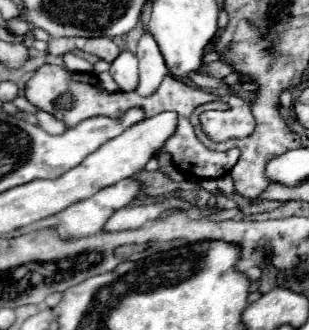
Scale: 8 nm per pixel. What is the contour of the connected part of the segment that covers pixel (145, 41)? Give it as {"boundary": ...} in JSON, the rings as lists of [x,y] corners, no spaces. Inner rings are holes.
{"boundary":[[[146,33],[140,39],[136,57],[140,63],[140,85],[138,85],[136,93],[142,97],[148,97],[160,87],[162,79],[168,73],[164,57],[162,57],[162,53],[160,53],[160,49],[158,49],[158,45],[150,33]]]}

